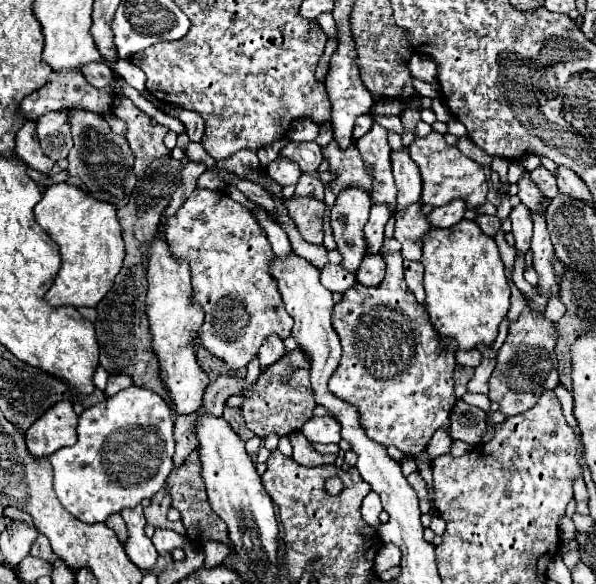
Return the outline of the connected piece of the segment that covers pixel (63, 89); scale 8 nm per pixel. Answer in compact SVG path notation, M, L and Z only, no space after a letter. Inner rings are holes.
M65 70L65 72L53 72L43 88L25 96L21 112L29 120L37 120L39 116L43 116L51 110L63 110L67 106L77 106L77 108L85 108L85 110L91 110L91 112L97 112L97 114L107 114L109 108L111 108L111 102L113 102L113 90L111 88L97 90L85 80L85 76L81 72Z

